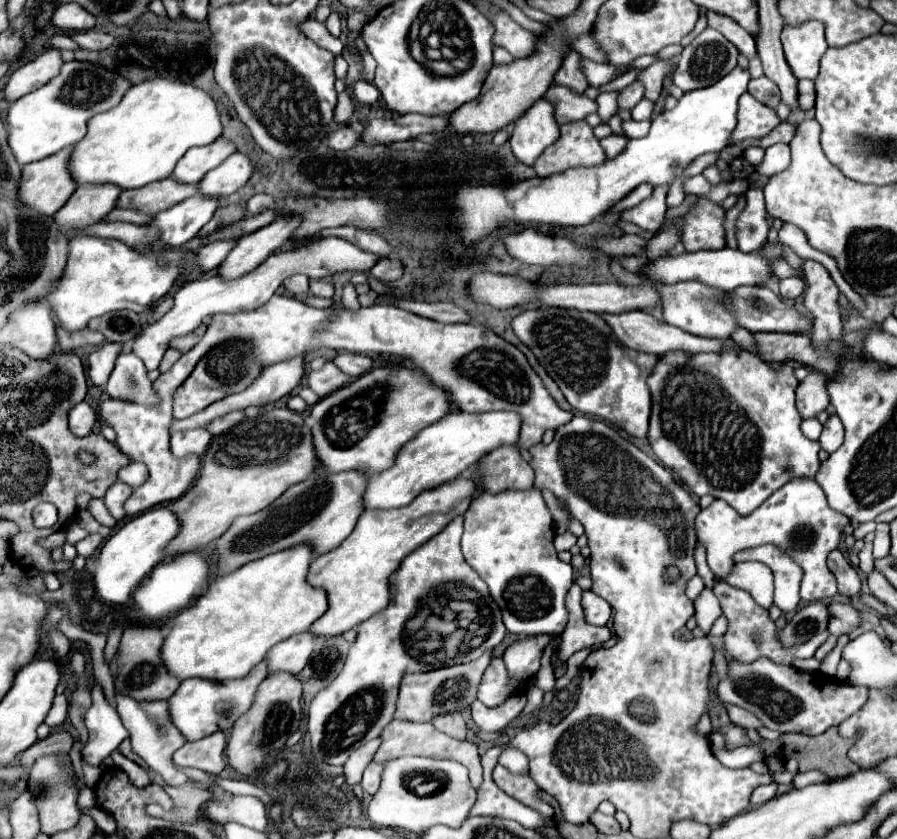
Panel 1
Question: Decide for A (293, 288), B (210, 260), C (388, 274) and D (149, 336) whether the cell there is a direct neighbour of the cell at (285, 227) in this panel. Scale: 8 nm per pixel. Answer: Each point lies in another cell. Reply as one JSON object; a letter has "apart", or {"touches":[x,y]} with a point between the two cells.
{"A":"apart","B":{"touches":[226,254]},"C":"apart","D":{"touches":[251,269]}}

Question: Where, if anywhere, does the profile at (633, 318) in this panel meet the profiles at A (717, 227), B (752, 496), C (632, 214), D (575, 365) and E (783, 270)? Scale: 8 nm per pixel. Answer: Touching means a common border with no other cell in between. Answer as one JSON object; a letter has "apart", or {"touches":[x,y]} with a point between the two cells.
{"A":"apart","B":{"touches":[703,352]},"C":"apart","D":{"touches":[621,343]},"E":"apart"}

